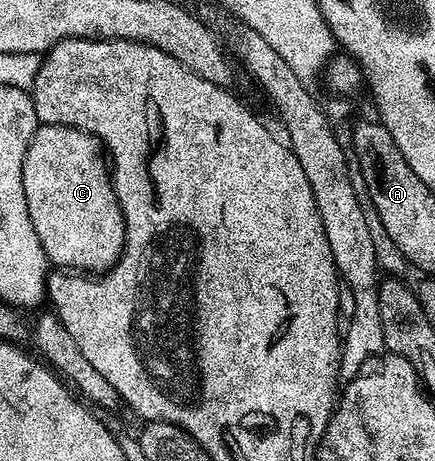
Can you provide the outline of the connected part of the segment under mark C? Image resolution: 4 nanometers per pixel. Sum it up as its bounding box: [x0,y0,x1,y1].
[23,124,125,274]

